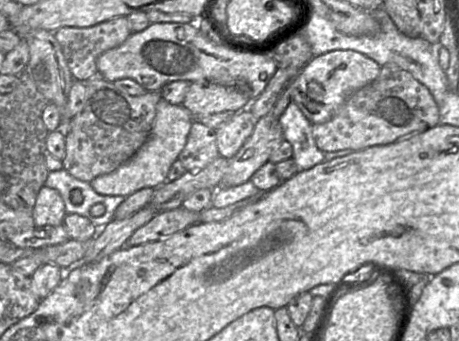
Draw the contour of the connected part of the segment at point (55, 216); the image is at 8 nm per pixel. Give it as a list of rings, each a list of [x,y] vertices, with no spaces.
[[[43,186],[36,198],[33,217],[36,227],[62,225],[67,212],[60,193]]]

